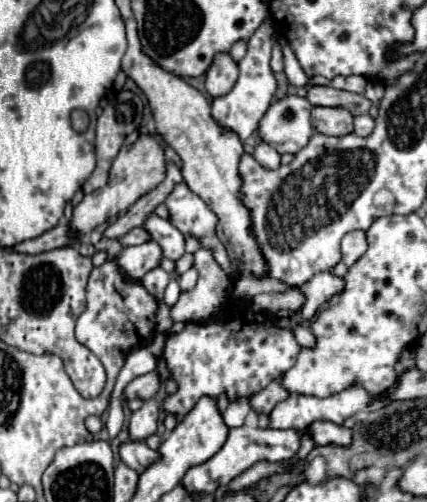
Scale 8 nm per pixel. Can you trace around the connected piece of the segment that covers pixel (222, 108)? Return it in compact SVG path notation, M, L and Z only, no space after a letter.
M267 19L267 21L263 21L259 25L259 29L249 39L247 55L239 63L239 79L237 79L235 87L227 95L213 99L213 111L211 111L213 119L217 121L217 125L221 129L237 133L241 141L249 139L257 131L259 121L267 113L271 97L273 97L273 93L277 89L277 81L275 81L273 71L269 67L271 47L273 47L273 39L271 37L273 37L273 21Z

